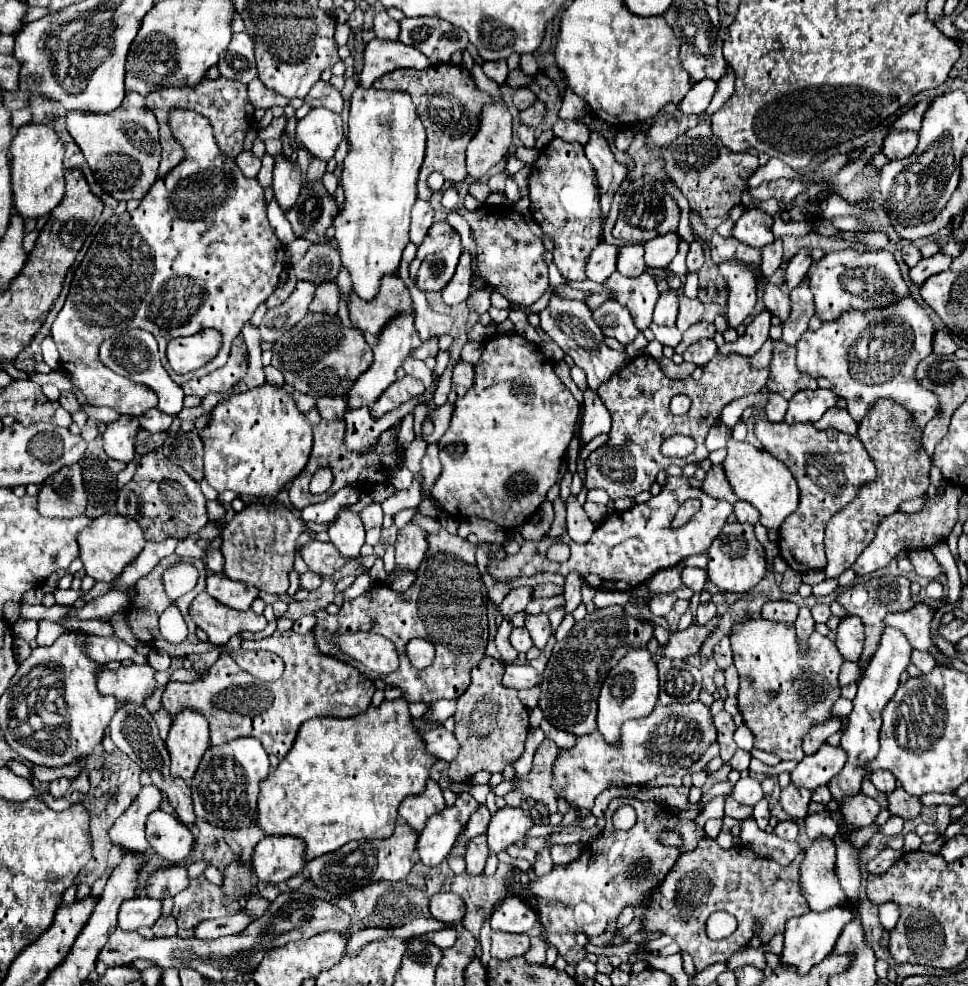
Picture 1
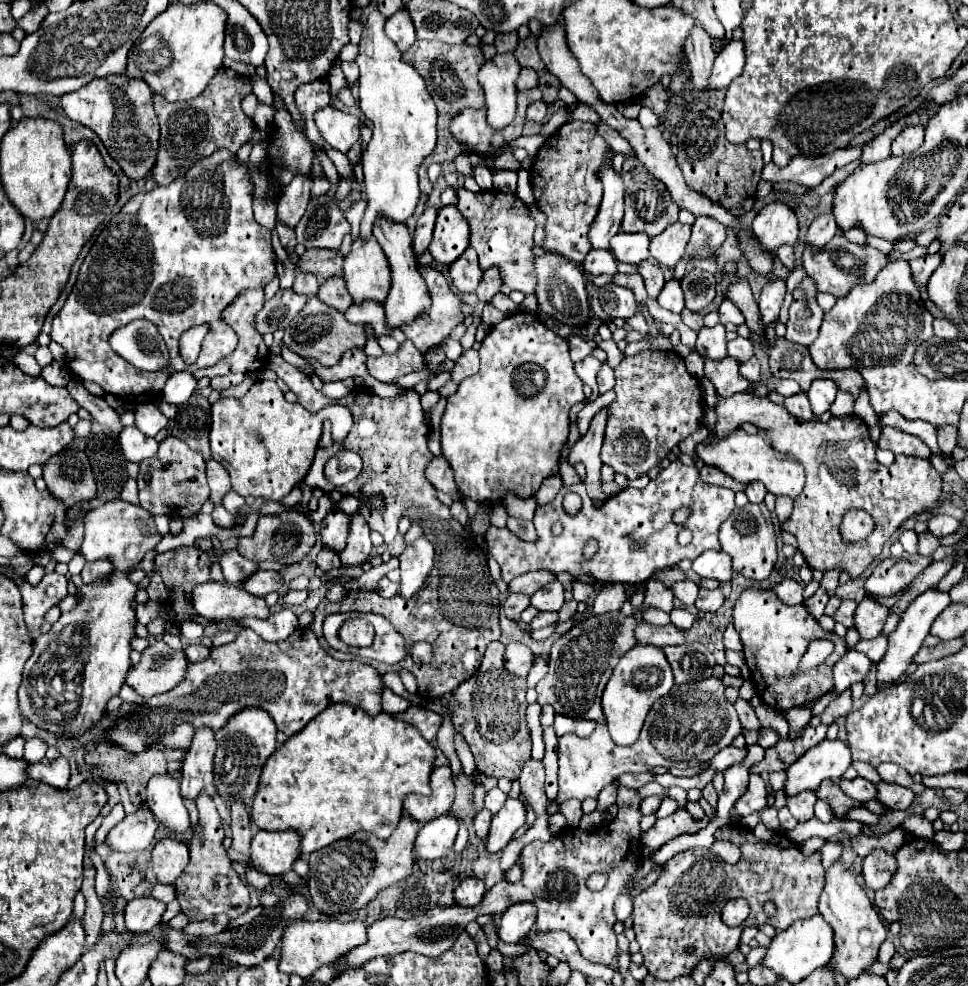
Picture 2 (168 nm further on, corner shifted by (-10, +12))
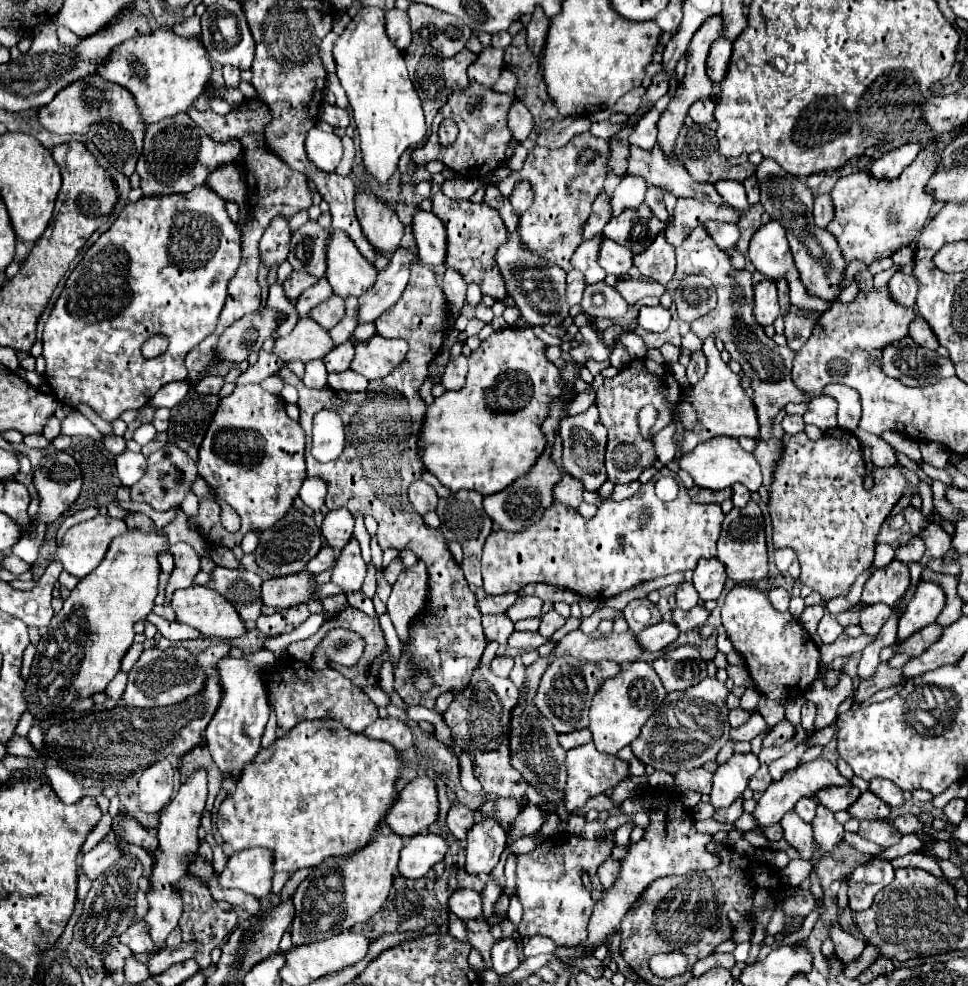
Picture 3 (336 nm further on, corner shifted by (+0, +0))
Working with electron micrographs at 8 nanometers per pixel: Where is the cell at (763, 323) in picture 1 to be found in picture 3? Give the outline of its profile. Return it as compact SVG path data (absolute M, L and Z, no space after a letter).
M762 278L762 280L756 284L754 316L756 316L758 324L762 324L762 326L774 324L774 320L780 316L778 294L776 294L776 280Z

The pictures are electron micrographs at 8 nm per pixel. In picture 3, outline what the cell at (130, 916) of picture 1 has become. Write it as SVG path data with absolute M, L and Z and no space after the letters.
M136 922L132 924L122 936L120 936L120 942L126 944L134 954L150 954L150 952L156 952L158 948L154 946L152 938L150 938L150 928L146 926L146 922Z

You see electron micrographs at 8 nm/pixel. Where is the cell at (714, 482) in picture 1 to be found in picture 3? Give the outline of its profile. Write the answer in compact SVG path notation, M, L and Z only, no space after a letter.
M692 486L690 490L688 490L688 494L690 494L690 498L694 500L694 502L700 502L700 504L710 504L710 502L716 502L716 504L720 504L720 502L724 502L726 498L730 498L732 496L732 490L706 490L706 488L700 488L700 486Z

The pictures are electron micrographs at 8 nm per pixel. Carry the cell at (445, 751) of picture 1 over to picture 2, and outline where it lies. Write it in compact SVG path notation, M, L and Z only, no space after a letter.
M410 706L406 712L396 714L396 718L406 720L412 726L416 726L428 742L436 740L436 732L442 726L442 716L438 712L426 708L426 706Z

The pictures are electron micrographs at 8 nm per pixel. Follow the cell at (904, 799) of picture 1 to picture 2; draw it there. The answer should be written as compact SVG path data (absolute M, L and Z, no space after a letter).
M880 782L878 786L878 798L884 806L888 806L890 810L906 810L912 806L916 794L910 788L904 786L896 786L896 784L886 784Z

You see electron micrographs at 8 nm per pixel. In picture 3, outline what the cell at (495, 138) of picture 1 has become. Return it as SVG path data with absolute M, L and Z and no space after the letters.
M492 46L484 48L478 54L476 62L468 66L470 82L478 82L484 88L492 88L502 72L502 56L504 56L504 50L500 48L492 48Z

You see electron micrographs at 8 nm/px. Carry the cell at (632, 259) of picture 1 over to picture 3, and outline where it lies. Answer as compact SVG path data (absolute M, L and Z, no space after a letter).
M602 238L598 264L608 274L626 274L632 266L632 252L626 250L624 246L618 246L616 242L610 242L608 238Z

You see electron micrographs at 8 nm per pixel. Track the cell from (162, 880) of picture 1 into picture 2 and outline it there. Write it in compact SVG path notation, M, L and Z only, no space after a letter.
M174 838L160 840L152 850L152 864L160 884L174 884L188 864L188 846Z

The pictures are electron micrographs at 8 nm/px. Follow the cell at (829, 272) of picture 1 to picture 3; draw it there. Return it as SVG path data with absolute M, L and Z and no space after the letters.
M764 158L756 168L756 180L760 184L760 204L770 214L772 220L778 220L782 228L786 230L790 252L794 256L794 266L800 272L800 280L804 282L806 290L812 296L824 298L824 300L836 300L840 294L840 282L844 280L844 268L846 260L842 258L842 252L832 238L828 230L818 230L814 226L812 206L814 206L814 192L806 186L802 178L796 178L782 170L772 158Z

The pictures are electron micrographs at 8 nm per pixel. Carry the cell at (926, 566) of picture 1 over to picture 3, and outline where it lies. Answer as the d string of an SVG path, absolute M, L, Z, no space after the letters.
M912 536L908 544L904 544L896 550L896 558L904 564L912 564L912 562L918 562L924 556L924 550L926 550L924 540L920 536Z

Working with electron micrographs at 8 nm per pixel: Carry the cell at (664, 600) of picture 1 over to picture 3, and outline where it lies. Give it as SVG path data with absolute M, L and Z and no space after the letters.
M680 582L676 590L676 604L680 610L690 610L698 604L698 592L694 590L692 582Z

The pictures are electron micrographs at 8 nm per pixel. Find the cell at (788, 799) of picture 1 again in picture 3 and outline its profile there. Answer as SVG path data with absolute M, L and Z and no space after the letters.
M796 812L784 814L780 824L784 828L784 840L798 850L800 858L812 860L812 856L816 852L816 842L812 838L812 826L806 824Z

